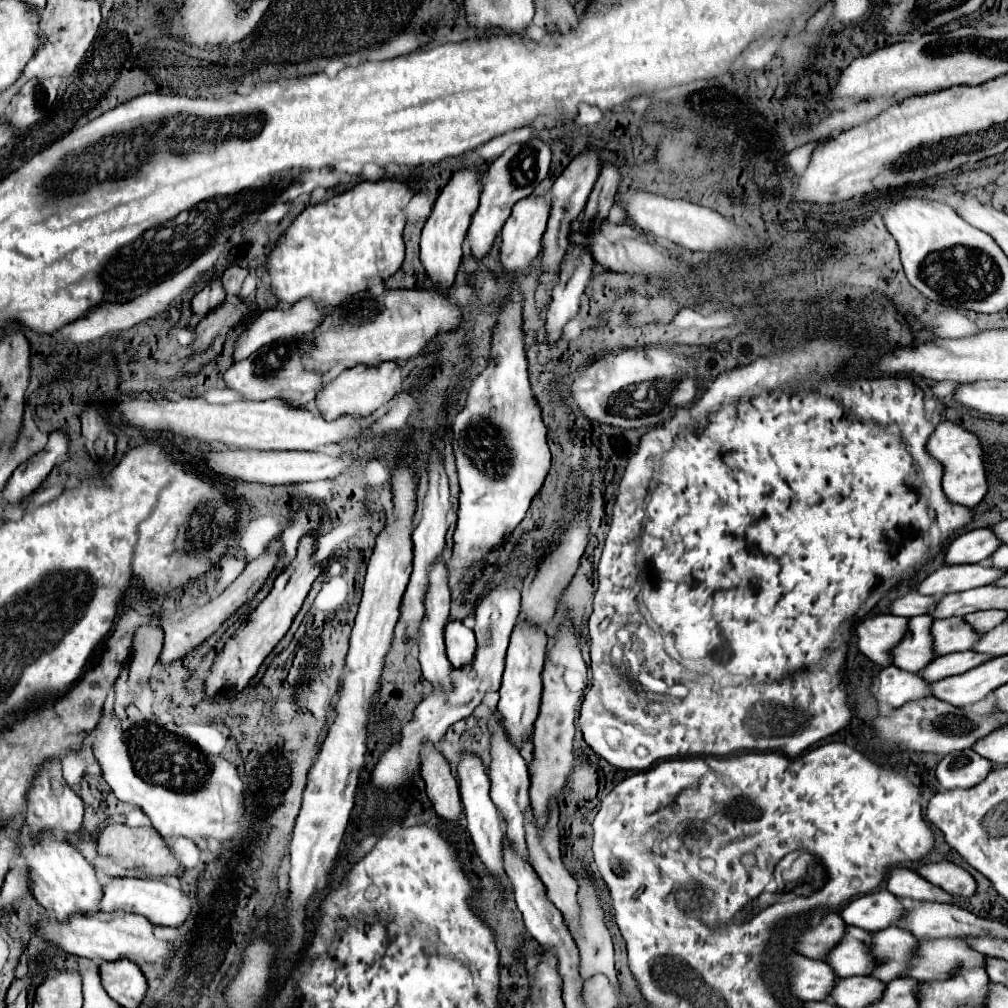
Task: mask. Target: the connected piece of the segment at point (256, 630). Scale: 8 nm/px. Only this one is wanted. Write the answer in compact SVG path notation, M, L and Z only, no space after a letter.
M306 534L300 540L296 560L276 578L270 594L258 604L258 608L248 616L248 620L242 622L240 628L232 634L232 638L226 640L224 648L218 652L216 662L210 668L210 674L206 676L206 686L204 686L204 696L206 698L214 698L224 688L236 688L236 692L242 692L248 686L248 682L256 676L264 658L284 638L284 634L288 632L294 616L302 608L302 602L308 596L312 582L322 572L322 564L312 564L314 540L316 540L314 534Z

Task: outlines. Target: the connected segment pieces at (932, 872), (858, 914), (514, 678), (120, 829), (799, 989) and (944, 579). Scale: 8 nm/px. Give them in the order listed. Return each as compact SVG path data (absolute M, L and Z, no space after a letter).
M938 862L938 864L920 866L918 874L954 896L970 898L976 892L976 880L964 868L960 868L952 862Z
M888 890L860 896L860 898L852 900L840 912L840 916L844 918L846 924L858 926L858 928L868 930L868 932L878 932L878 930L884 930L888 926L894 926L902 920L904 914L906 914L904 906Z
M520 620L514 626L512 638L510 638L510 648L506 654L506 668L502 676L502 686L500 686L500 702L498 702L498 712L502 716L502 724L510 736L510 740L520 746L522 740L526 740L532 732L532 726L538 718L538 708L540 708L540 694L542 694L542 666L544 666L544 656L546 656L546 642L548 636L546 632L528 622Z
M110 824L102 828L96 836L96 866L114 878L160 878L160 876L180 876L182 864L170 854L168 846L162 842L154 828L130 828L124 824Z
M792 956L792 992L800 1000L824 1000L830 996L838 976L822 960L810 960L806 956Z
M944 564L936 572L932 572L920 586L918 592L928 596L944 596L950 592L964 592L978 586L988 586L1004 576L1006 570L994 570L994 566L982 564L960 564L950 566Z

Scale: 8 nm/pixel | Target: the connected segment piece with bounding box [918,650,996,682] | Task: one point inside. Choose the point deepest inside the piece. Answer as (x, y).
(949, 664)

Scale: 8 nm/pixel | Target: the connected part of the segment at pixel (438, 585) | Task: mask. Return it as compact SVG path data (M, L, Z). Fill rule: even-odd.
M440 554L428 572L428 586L426 586L426 600L424 600L426 614L422 618L420 630L418 630L418 648L420 648L420 666L426 680L430 680L434 686L442 686L444 690L450 688L448 674L452 670L450 660L446 658L446 646L444 646L444 626L448 622L450 612L450 588L448 588L448 572L446 572L446 558Z

